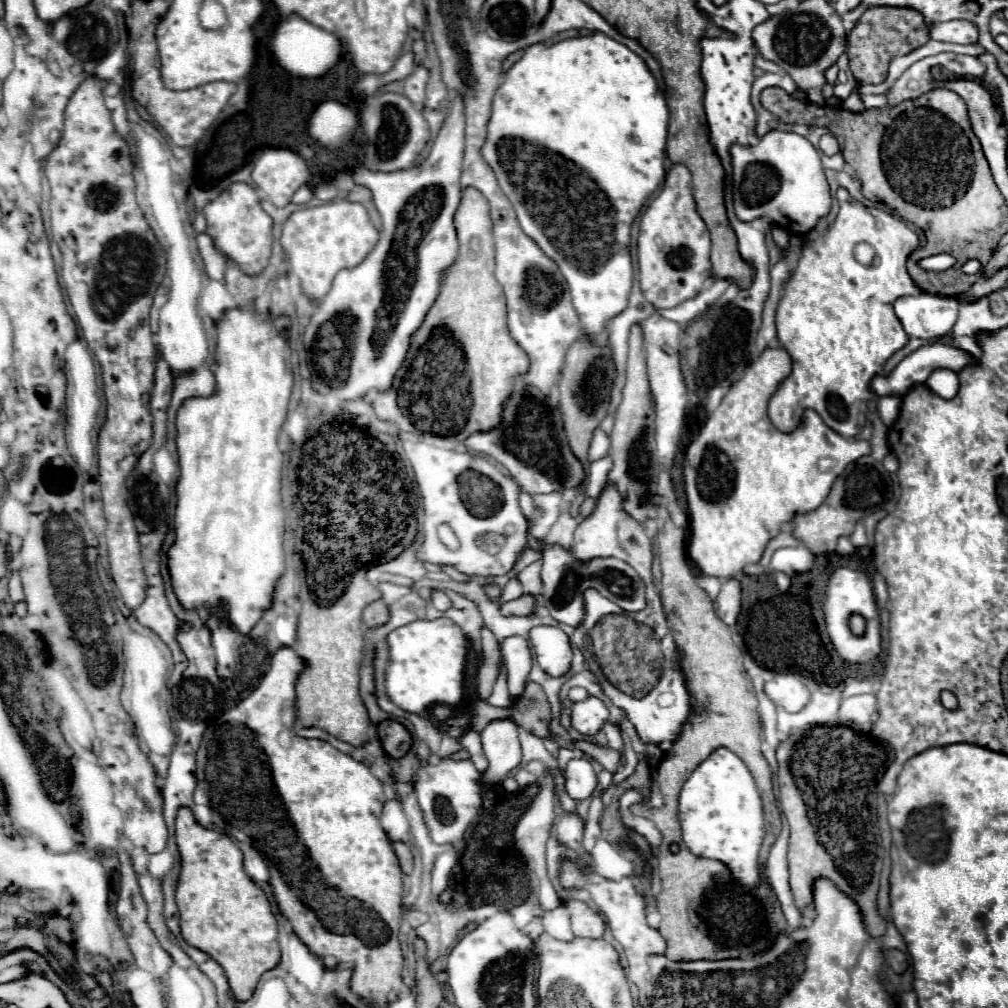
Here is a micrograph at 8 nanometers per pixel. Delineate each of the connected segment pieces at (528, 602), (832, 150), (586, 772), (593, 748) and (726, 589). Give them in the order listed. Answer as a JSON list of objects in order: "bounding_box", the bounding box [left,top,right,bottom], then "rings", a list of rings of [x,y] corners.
[{"bounding_box":[501,596,535,616],"rings":[[[521,596],[517,600],[505,602],[501,606],[501,614],[503,616],[529,616],[529,614],[533,614],[533,608],[535,608],[535,598],[533,596]]]},{"bounding_box":[819,134,839,156],"rings":[[[825,134],[825,136],[821,136],[821,140],[819,140],[819,150],[821,150],[823,154],[831,156],[831,154],[837,154],[837,152],[839,152],[839,144],[837,144],[837,140],[835,140],[831,134]]]},{"bounding_box":[565,758,597,800],"rings":[[[587,758],[571,760],[565,768],[565,790],[573,800],[585,800],[593,796],[597,788],[597,776]]]},{"bounding_box":[575,742,621,774],"rings":[[[575,742],[575,748],[579,748],[583,754],[587,754],[589,758],[597,760],[605,770],[609,770],[611,774],[617,772],[617,766],[619,766],[619,760],[621,760],[621,754],[611,750],[611,748],[601,748],[597,744],[591,744],[591,742]]]},{"bounding_box":[715,578,741,626],"rings":[[[729,578],[721,586],[721,594],[715,600],[715,612],[727,626],[735,626],[741,612],[741,586],[739,580]]]}]

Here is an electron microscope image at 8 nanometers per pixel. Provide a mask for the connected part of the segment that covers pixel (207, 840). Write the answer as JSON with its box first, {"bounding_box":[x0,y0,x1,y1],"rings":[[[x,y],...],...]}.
{"bounding_box":[175,808,279,1000],"rings":[[[181,808],[177,814],[177,822],[175,822],[175,840],[177,840],[177,848],[179,848],[179,856],[181,856],[181,870],[179,870],[179,880],[177,880],[177,890],[175,890],[175,898],[177,898],[177,906],[181,912],[181,932],[183,938],[207,952],[213,960],[217,960],[227,978],[229,978],[229,986],[235,994],[237,1000],[247,1000],[251,998],[259,978],[263,972],[271,970],[277,962],[279,962],[279,942],[261,942],[261,906],[257,896],[261,894],[261,888],[249,880],[249,876],[243,870],[243,856],[241,850],[235,846],[235,842],[231,838],[227,838],[225,834],[219,834],[215,830],[207,830],[203,828],[195,816],[191,814],[189,808]]]}

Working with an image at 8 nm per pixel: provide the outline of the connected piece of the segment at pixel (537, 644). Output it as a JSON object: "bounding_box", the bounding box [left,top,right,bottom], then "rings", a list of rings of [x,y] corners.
{"bounding_box":[529,626,571,676],"rings":[[[537,626],[529,634],[529,642],[539,666],[551,676],[563,676],[571,666],[571,644],[567,634],[555,626]]]}

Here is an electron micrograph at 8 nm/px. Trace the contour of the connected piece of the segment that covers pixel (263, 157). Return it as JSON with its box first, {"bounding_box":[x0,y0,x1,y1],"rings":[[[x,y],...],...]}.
{"bounding_box":[251,148,309,208],"rings":[[[265,148],[255,156],[255,168],[251,172],[251,178],[253,178],[255,186],[265,194],[265,198],[281,208],[281,206],[289,204],[289,200],[297,188],[307,184],[309,170],[307,170],[305,160],[299,154],[285,150],[285,148]]]}

